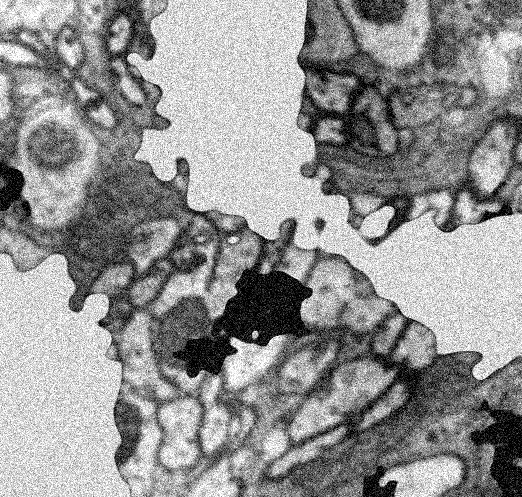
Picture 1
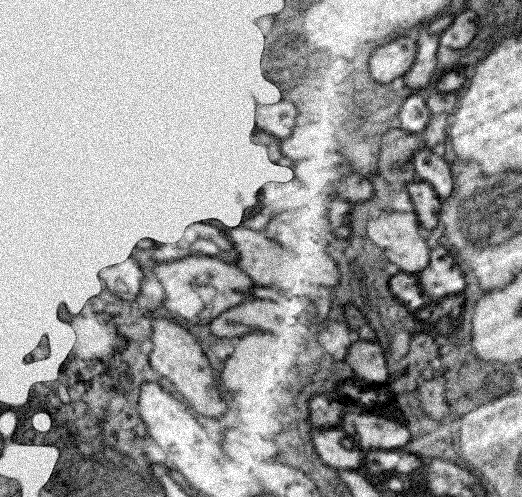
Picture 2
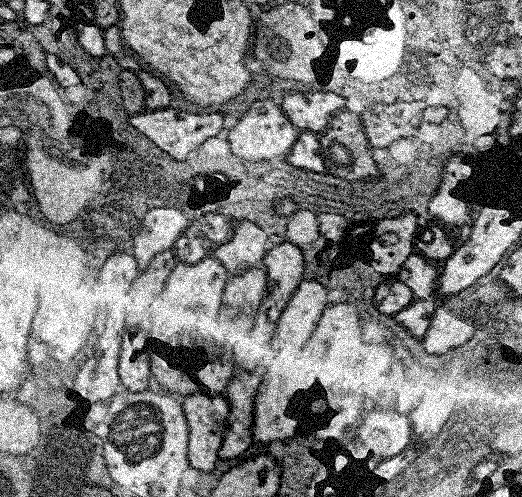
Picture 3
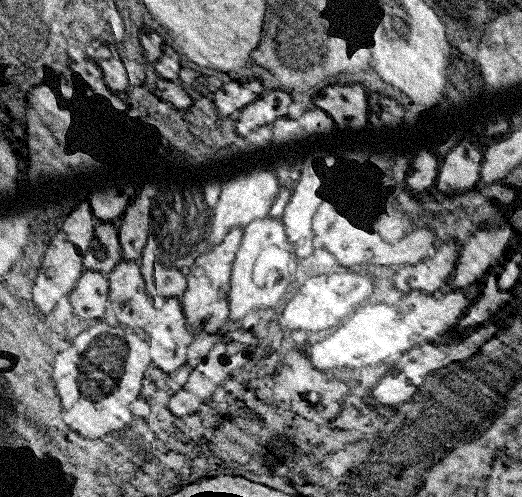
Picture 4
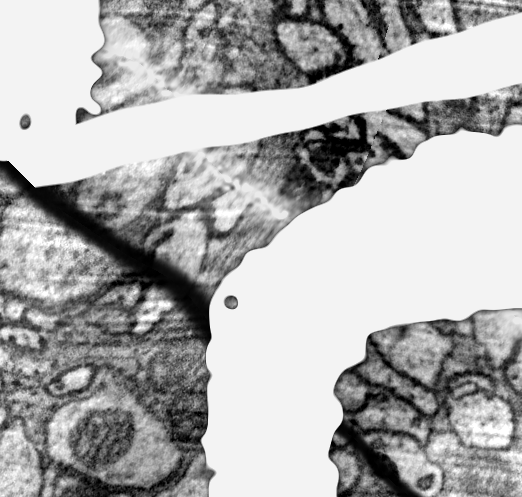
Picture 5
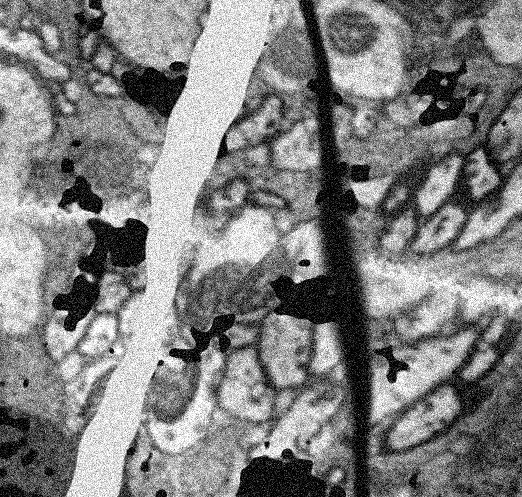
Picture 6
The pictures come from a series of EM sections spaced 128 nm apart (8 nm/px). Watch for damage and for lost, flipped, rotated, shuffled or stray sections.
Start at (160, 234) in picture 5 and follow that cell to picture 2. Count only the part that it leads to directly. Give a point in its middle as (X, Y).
(396, 235)

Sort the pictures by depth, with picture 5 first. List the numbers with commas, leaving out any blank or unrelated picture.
5, 3, 1, 6, 4, 2

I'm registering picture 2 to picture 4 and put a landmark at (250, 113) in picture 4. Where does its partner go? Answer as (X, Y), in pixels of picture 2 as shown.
(410, 187)

